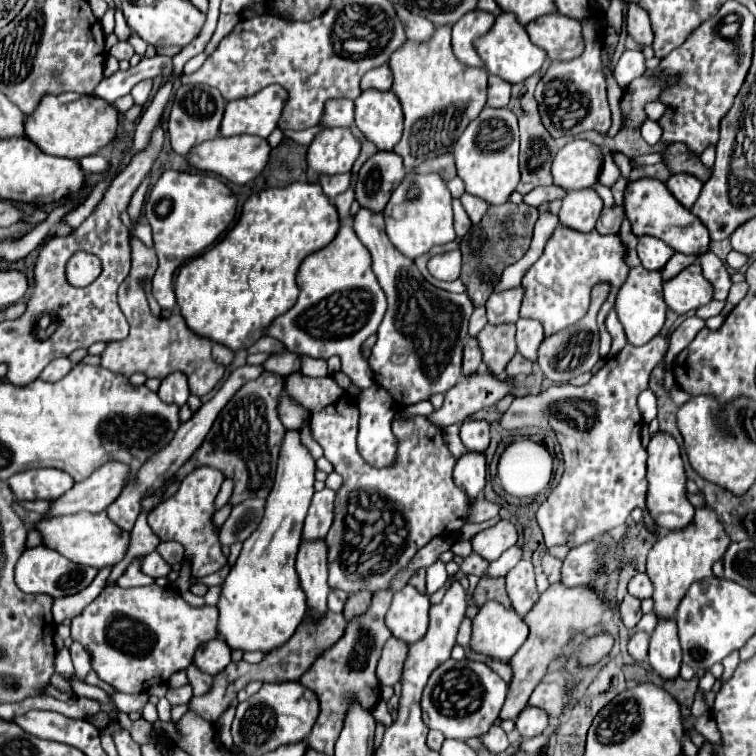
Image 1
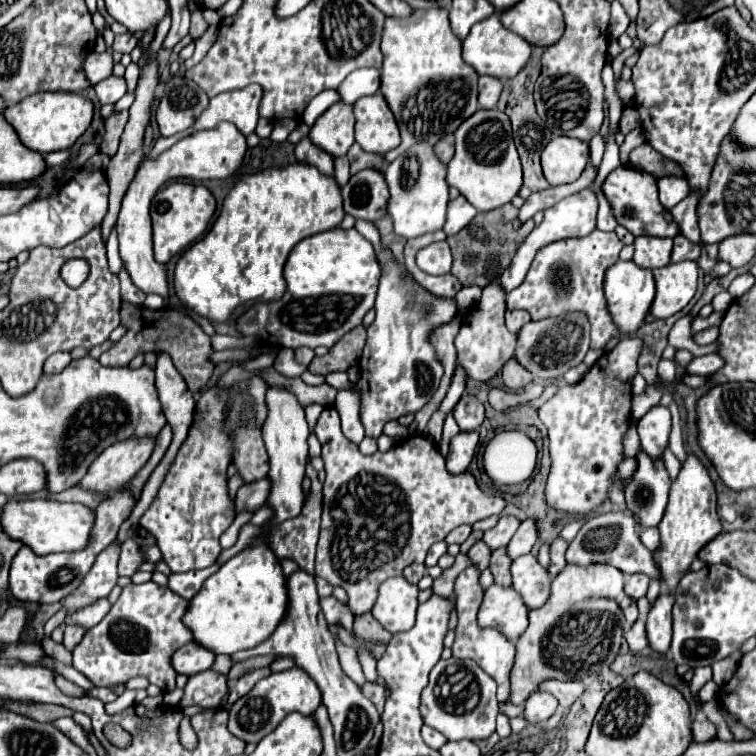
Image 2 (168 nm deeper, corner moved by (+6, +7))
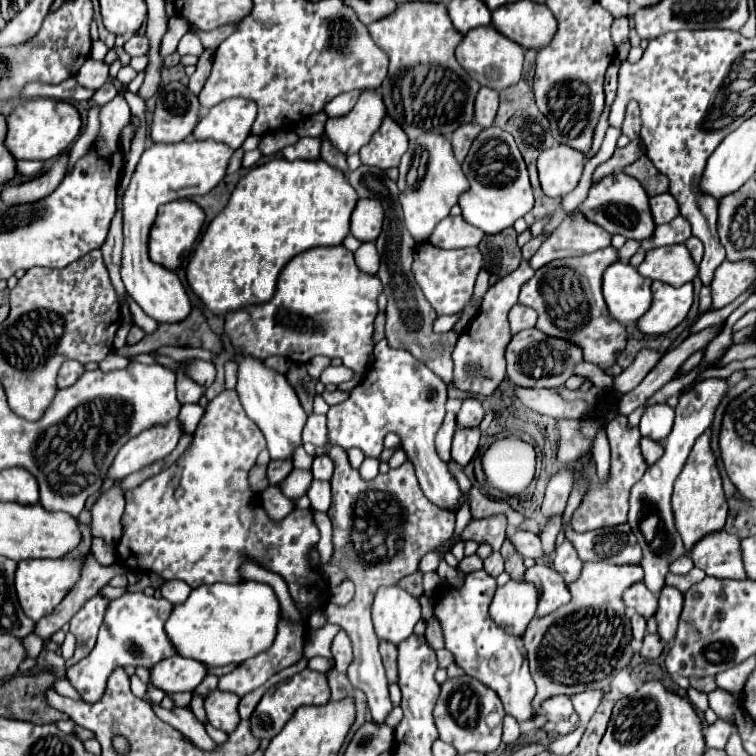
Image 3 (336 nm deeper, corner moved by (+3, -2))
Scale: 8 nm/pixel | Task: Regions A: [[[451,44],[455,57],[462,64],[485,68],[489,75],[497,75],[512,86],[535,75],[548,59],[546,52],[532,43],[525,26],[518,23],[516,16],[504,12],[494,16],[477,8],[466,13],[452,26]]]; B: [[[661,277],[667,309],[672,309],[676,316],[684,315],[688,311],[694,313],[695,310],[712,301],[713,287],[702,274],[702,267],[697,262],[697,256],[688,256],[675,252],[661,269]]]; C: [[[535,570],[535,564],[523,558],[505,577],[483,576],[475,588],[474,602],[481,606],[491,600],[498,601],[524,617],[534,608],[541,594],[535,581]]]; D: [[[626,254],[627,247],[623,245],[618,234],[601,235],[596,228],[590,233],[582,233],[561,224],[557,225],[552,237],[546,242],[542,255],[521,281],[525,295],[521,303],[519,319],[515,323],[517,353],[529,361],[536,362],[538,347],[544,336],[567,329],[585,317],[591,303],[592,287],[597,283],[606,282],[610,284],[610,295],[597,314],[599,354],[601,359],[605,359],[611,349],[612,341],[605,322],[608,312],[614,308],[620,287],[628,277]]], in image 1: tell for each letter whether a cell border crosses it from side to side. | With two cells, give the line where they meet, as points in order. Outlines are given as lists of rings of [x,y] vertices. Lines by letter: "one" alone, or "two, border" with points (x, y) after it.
A: two, border (496, 16), (494, 23), (489, 29), (474, 42), (477, 55), (485, 67)
B: two, border (696, 262), (686, 266), (673, 277), (663, 281)
C: two, border (505, 577), (505, 590), (511, 607)
D: two, border (519, 318), (534, 318), (541, 324), (545, 335)

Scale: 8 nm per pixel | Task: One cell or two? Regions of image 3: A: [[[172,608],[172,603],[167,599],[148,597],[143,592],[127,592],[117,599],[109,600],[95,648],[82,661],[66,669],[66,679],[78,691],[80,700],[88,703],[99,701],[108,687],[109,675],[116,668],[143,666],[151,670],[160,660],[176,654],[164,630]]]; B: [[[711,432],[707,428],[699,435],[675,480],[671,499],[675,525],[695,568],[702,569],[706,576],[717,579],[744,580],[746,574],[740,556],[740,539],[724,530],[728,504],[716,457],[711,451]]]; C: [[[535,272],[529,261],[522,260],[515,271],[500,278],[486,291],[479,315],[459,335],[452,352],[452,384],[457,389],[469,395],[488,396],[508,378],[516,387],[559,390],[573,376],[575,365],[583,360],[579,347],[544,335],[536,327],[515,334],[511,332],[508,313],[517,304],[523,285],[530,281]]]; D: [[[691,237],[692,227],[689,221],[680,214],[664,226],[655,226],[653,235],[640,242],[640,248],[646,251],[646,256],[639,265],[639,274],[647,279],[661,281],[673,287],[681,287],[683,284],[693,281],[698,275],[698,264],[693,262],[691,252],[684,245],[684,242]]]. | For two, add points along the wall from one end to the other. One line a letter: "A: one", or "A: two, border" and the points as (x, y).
A: one
B: two, border (723, 529), (705, 534), (689, 551)
C: two, border (512, 334), (504, 348), (506, 377)
D: two, border (683, 244), (668, 244), (646, 251)

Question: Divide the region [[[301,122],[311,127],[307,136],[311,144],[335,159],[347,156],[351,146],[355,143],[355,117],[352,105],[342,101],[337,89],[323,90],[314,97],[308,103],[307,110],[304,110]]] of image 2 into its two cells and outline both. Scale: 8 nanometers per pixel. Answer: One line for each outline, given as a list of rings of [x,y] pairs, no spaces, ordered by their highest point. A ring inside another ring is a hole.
[[[337,89],[323,90],[323,92],[320,92],[320,94],[308,103],[307,110],[304,110],[301,122],[312,127],[315,124],[316,119],[319,118],[320,115],[324,114],[325,110],[328,110],[330,106],[341,101],[342,97],[338,94]]]
[[[338,102],[316,119],[307,138],[317,149],[324,150],[333,158],[348,155],[355,143],[355,117],[352,105]]]

